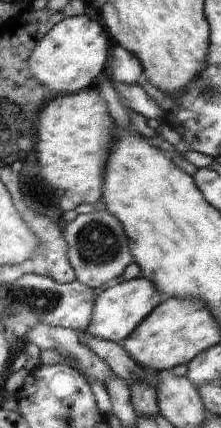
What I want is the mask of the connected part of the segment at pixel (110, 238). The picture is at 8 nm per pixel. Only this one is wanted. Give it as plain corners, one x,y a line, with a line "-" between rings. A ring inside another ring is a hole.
107,210
94,211
89,215
78,215
71,223
63,223
61,225
63,235
67,245
69,246
67,255
71,267
75,270
78,281
83,285
91,286
92,289
100,287
108,283
111,279
116,279
124,274
125,269
133,263
130,253
129,240
124,232
123,226
118,219
115,219

